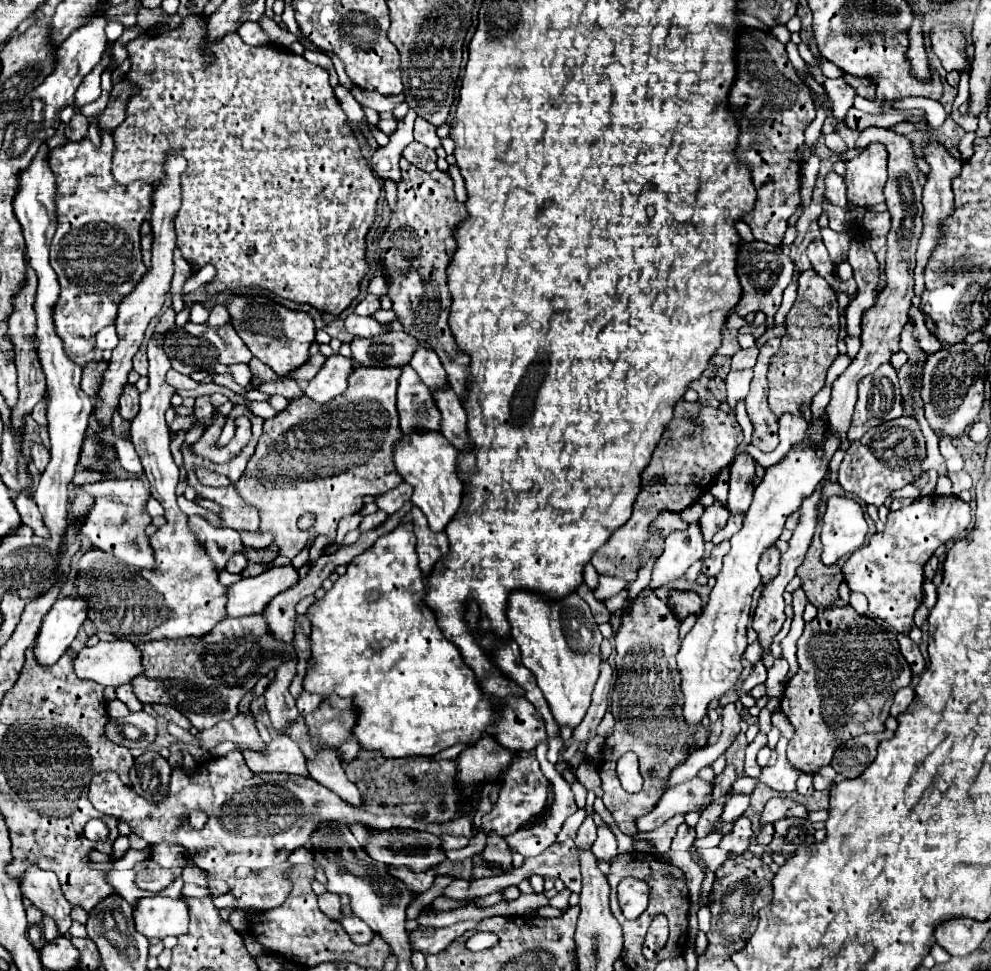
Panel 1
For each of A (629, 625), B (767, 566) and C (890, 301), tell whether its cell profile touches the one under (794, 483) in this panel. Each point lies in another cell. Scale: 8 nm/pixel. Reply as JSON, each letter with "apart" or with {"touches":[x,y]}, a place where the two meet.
{"A":{"touches":[682,692]},"B":{"touches":[759,562]},"C":{"touches":[832,429]}}

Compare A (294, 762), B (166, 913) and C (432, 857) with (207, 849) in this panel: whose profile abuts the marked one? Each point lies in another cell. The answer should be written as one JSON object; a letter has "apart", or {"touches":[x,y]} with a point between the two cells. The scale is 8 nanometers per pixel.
{"A":{"touches":[270,772]},"B":"apart","C":{"touches":[407,828]}}

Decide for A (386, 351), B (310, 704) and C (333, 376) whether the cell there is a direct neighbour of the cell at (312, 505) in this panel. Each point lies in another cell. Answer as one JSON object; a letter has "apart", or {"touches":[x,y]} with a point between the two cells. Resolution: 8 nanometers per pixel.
{"A":{"touches":[382,366]},"B":"apart","C":{"touches":[334,397]}}

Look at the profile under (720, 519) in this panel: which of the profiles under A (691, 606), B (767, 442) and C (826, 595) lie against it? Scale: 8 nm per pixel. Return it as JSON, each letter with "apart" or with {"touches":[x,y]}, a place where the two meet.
{"A":"apart","B":"apart","C":"apart"}

